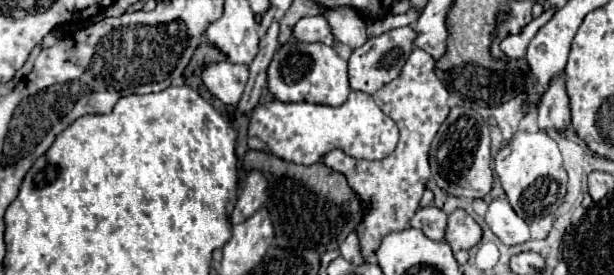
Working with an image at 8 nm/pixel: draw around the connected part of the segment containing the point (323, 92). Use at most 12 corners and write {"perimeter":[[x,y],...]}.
{"perimeter":[[290,38],[268,66],[280,102],[342,106],[336,46]]}

